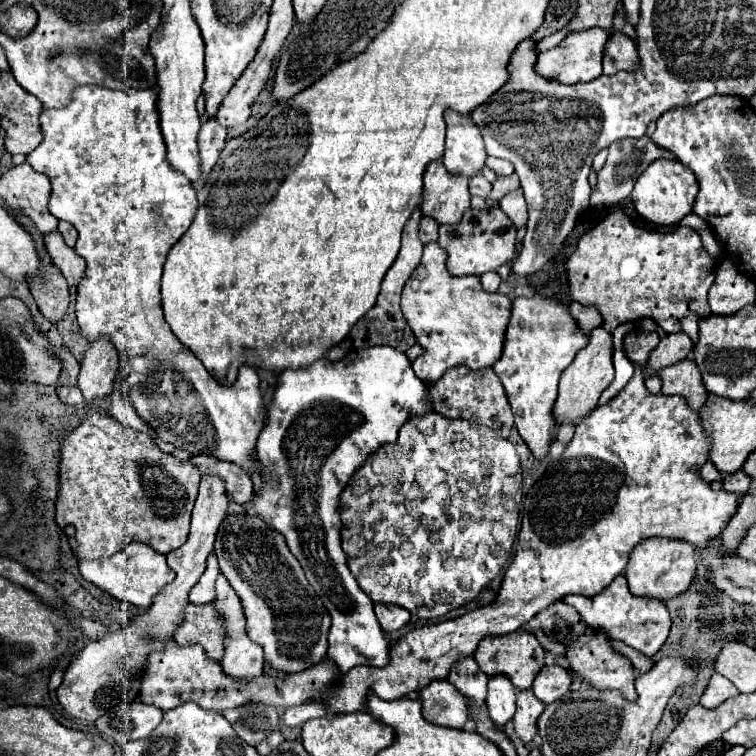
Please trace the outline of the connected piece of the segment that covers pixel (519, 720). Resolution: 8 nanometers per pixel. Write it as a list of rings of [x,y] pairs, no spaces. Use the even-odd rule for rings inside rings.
[[[523,690],[517,694],[517,712],[513,718],[513,726],[517,736],[523,742],[531,742],[537,734],[537,718],[543,714],[545,704],[535,698],[531,690]]]

